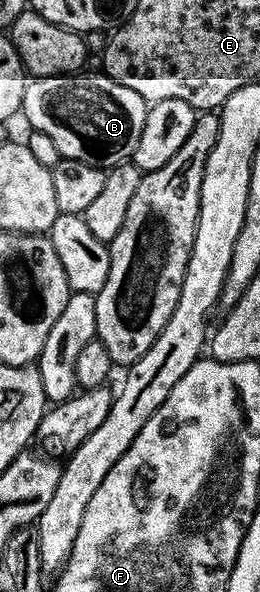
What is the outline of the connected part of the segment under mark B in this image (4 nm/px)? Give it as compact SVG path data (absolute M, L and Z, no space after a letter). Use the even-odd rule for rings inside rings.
M83 69L78 73L72 73L70 75L40 75L32 78L28 82L25 93L23 94L22 118L27 118L28 128L31 131L40 131L50 137L53 145L57 145L57 149L62 158L72 159L73 161L85 161L85 165L93 165L94 167L104 169L122 167L124 163L128 162L134 156L135 150L137 149L137 141L141 141L141 129L145 129L145 117L147 116L149 104L147 100L141 97L141 93L133 93L133 89L125 89L125 85L113 81L106 73L100 73L98 70L96 70L97 72L87 70Z

